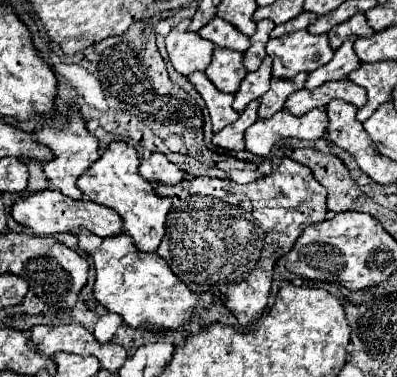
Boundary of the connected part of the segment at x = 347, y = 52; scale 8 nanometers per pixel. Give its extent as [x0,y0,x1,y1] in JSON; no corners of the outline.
[306,35,360,89]

